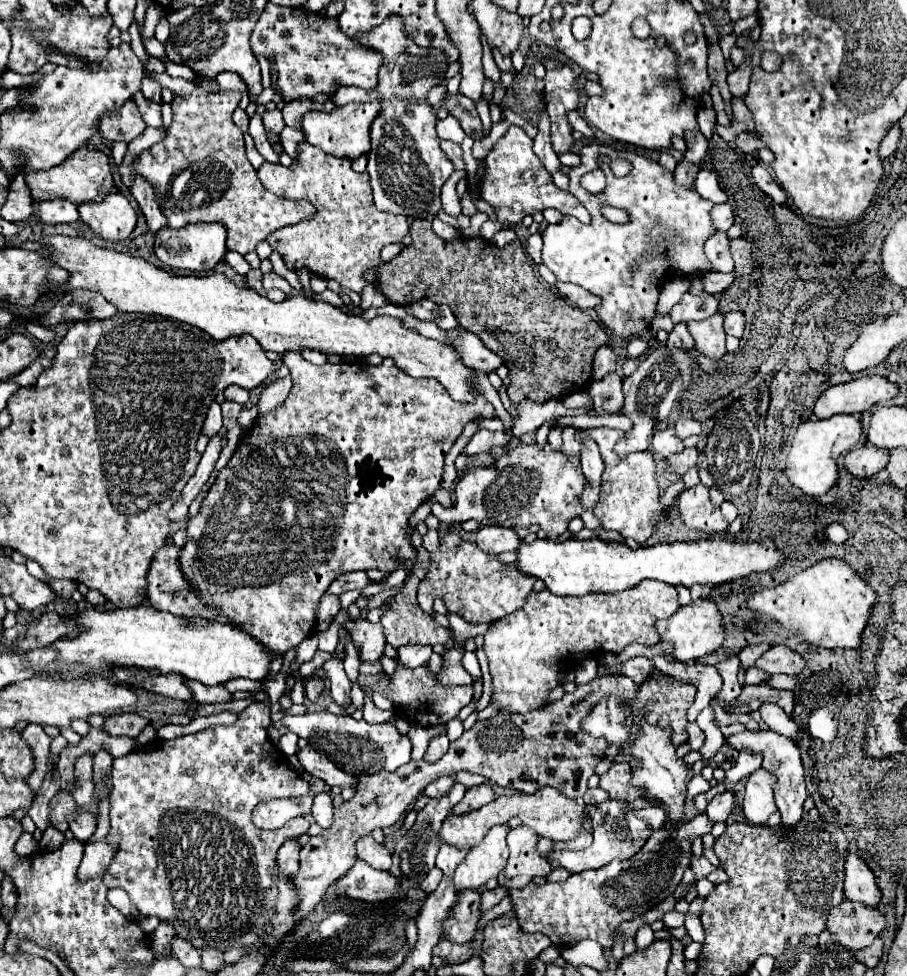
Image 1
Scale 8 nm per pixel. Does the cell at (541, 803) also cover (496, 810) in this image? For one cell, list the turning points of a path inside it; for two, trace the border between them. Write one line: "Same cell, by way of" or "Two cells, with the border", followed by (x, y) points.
Same cell, by way of (519, 804)

